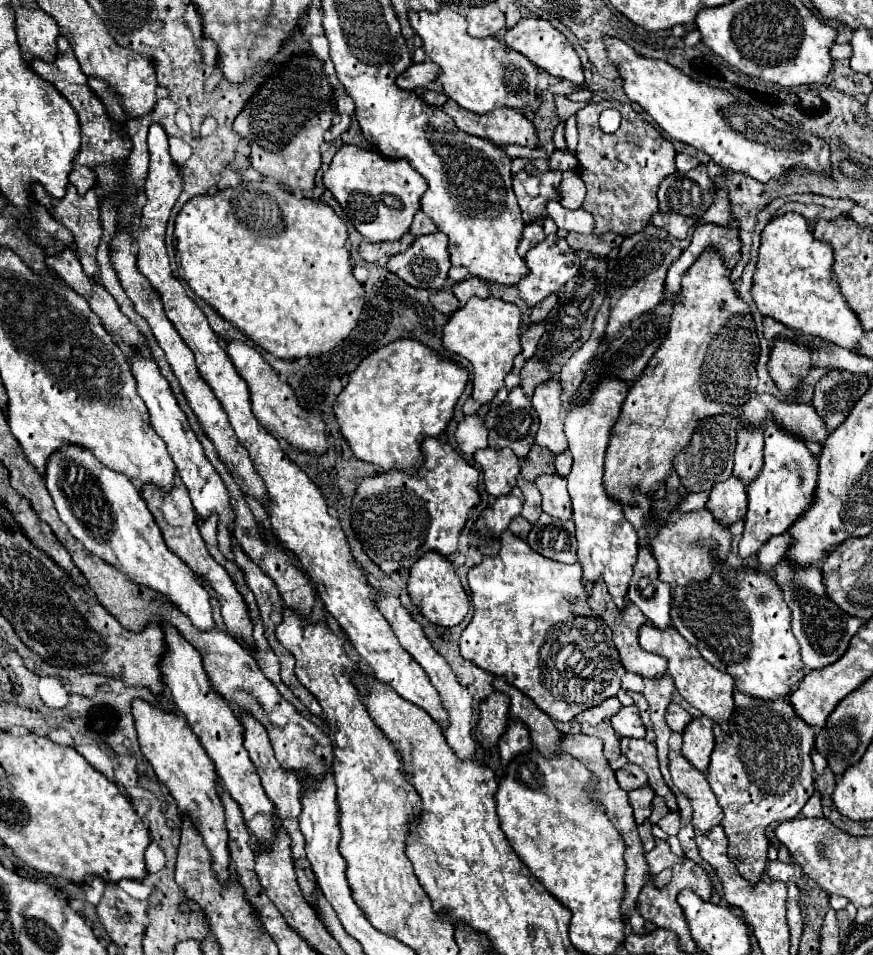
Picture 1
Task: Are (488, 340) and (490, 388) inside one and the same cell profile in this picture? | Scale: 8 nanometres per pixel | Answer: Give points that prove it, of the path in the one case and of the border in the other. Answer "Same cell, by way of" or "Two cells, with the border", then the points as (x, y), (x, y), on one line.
Same cell, by way of (489, 374)

